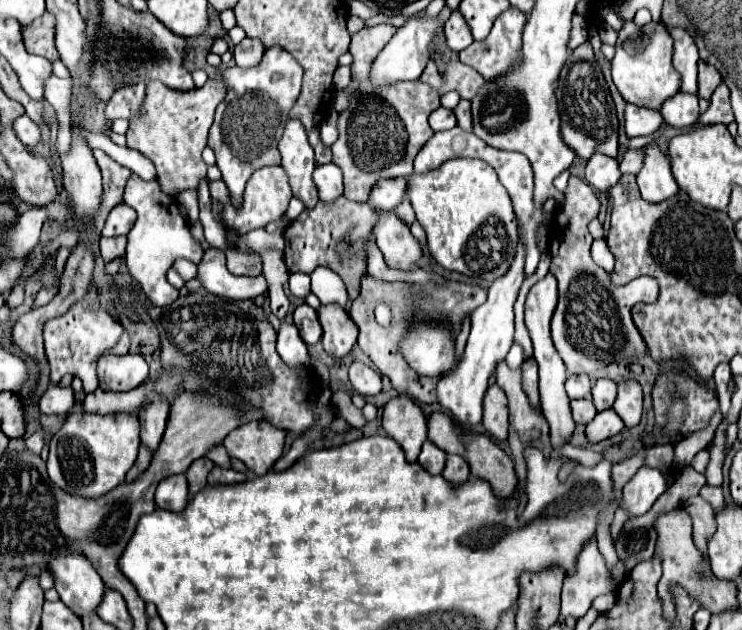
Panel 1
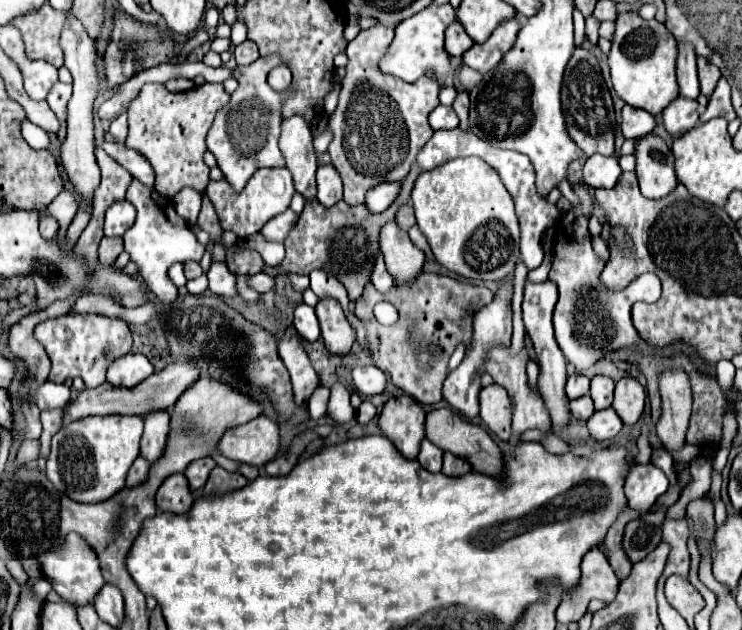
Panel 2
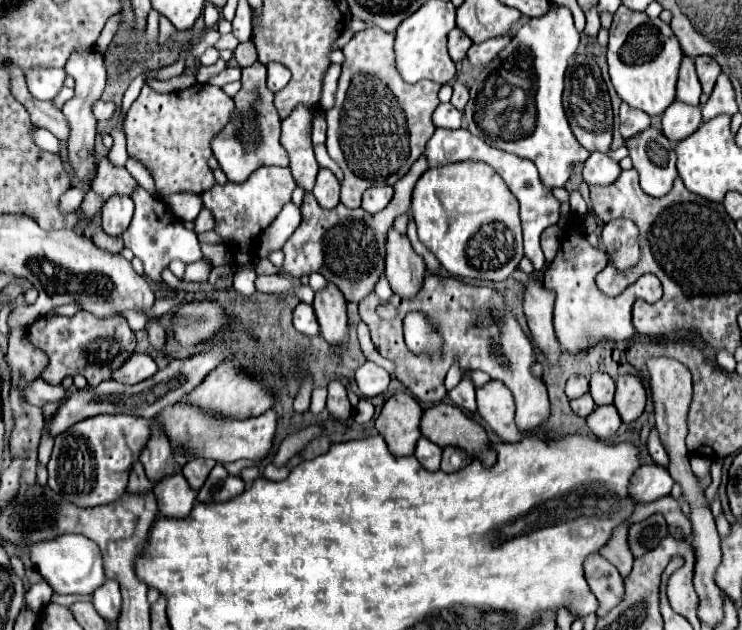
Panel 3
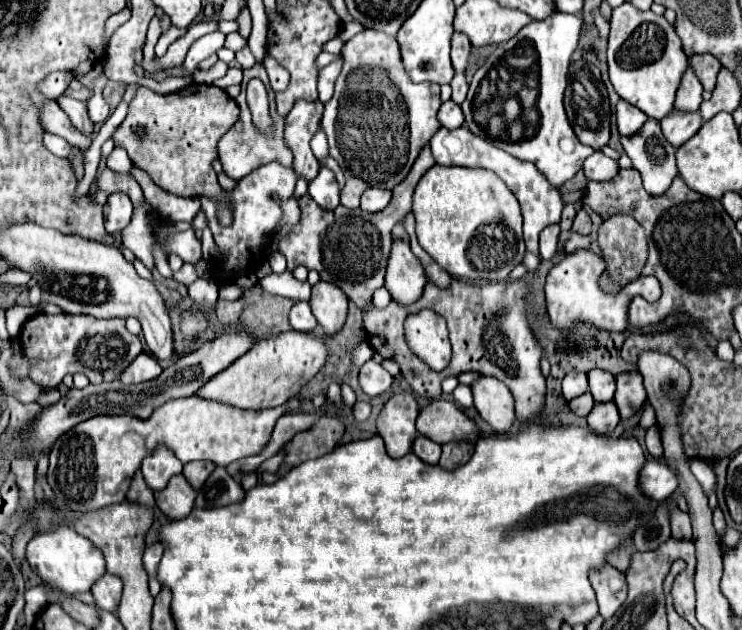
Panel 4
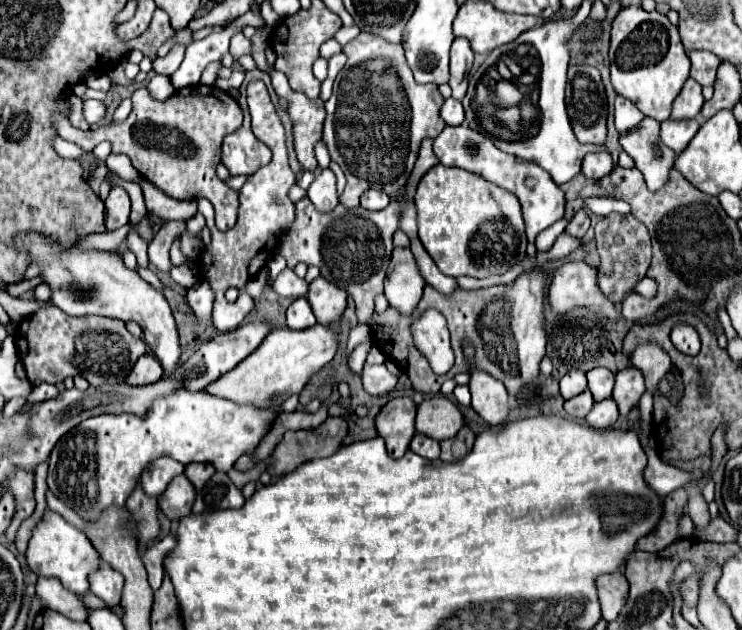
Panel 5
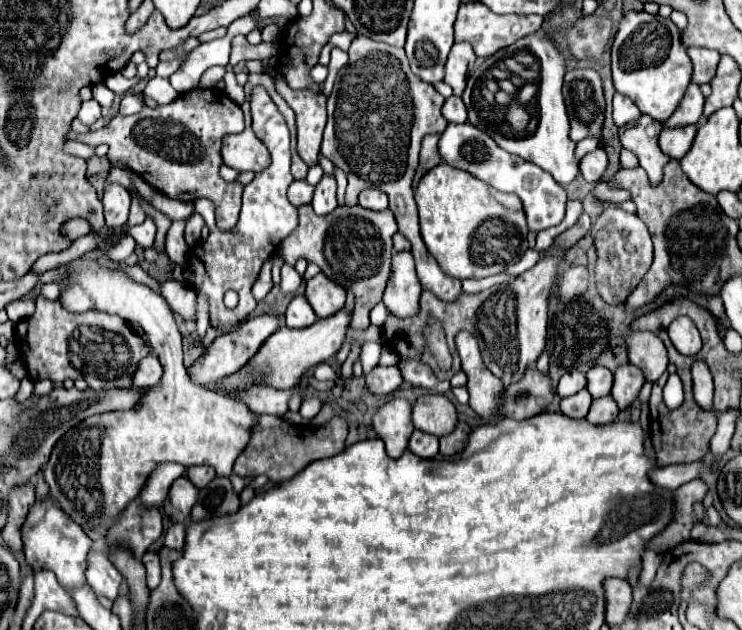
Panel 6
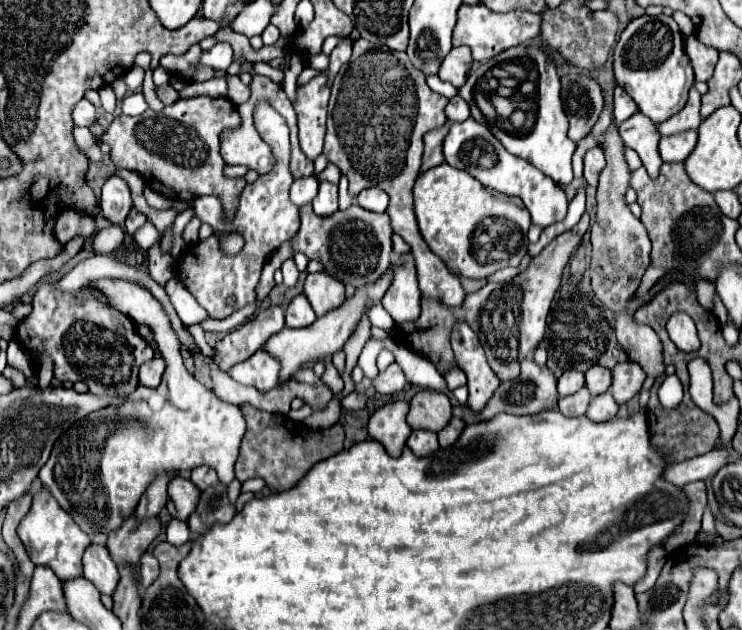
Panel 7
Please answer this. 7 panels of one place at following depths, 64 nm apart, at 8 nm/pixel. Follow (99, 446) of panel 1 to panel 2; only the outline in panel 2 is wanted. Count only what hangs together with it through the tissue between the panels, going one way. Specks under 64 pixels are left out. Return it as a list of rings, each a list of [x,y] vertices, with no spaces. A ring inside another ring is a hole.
[[[88,416],[64,426],[52,438],[46,474],[58,492],[76,502],[102,502],[124,488],[126,474],[140,452],[140,416]]]

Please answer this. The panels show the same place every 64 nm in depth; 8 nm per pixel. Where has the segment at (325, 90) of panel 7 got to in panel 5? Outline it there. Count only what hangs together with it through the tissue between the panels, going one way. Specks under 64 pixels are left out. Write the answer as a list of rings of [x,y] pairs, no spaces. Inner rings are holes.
[[[266,50],[268,60],[268,74],[272,78],[274,92],[278,96],[288,98],[288,114],[292,120],[292,138],[294,138],[294,150],[296,158],[302,166],[302,170],[316,172],[318,162],[314,156],[314,144],[322,138],[322,122],[324,122],[324,102],[320,98],[310,100],[300,92],[290,90],[289,82],[284,72],[274,70],[274,52]]]

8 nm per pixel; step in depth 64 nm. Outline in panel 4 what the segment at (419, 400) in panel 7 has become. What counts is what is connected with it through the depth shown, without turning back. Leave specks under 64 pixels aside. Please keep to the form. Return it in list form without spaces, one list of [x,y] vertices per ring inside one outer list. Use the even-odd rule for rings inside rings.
[[[432,400],[426,408],[422,408],[416,428],[422,436],[434,440],[436,444],[464,440],[464,436],[468,436],[474,444],[480,438],[480,428],[462,410],[446,400]]]

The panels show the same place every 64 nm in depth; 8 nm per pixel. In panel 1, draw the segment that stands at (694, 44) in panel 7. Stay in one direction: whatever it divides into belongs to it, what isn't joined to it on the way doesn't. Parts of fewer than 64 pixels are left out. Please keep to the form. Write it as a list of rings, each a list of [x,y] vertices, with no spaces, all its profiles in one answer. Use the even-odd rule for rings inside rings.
[[[698,60],[698,96],[708,100],[720,82],[722,82],[722,78],[720,78],[718,70],[712,68],[704,60]]]

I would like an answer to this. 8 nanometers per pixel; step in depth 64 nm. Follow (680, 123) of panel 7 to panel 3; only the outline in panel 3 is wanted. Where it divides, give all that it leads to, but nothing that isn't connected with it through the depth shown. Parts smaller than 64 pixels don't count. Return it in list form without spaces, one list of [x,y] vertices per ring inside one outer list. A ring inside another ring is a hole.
[[[684,54],[682,64],[680,64],[680,74],[678,74],[676,100],[684,102],[684,104],[690,104],[690,106],[698,106],[700,94],[702,94],[702,88],[700,88],[696,70],[694,70],[694,60]]]

